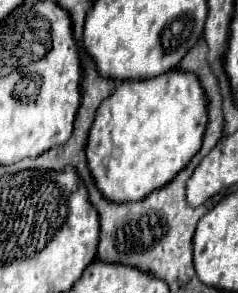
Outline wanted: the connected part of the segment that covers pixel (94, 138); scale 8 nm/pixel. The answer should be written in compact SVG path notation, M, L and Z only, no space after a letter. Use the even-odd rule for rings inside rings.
M172 70L152 80L126 80L118 84L114 94L100 104L86 144L88 168L102 196L112 202L136 202L172 182L172 178L202 146L202 136L208 124L206 104L208 102L200 80L182 70Z

